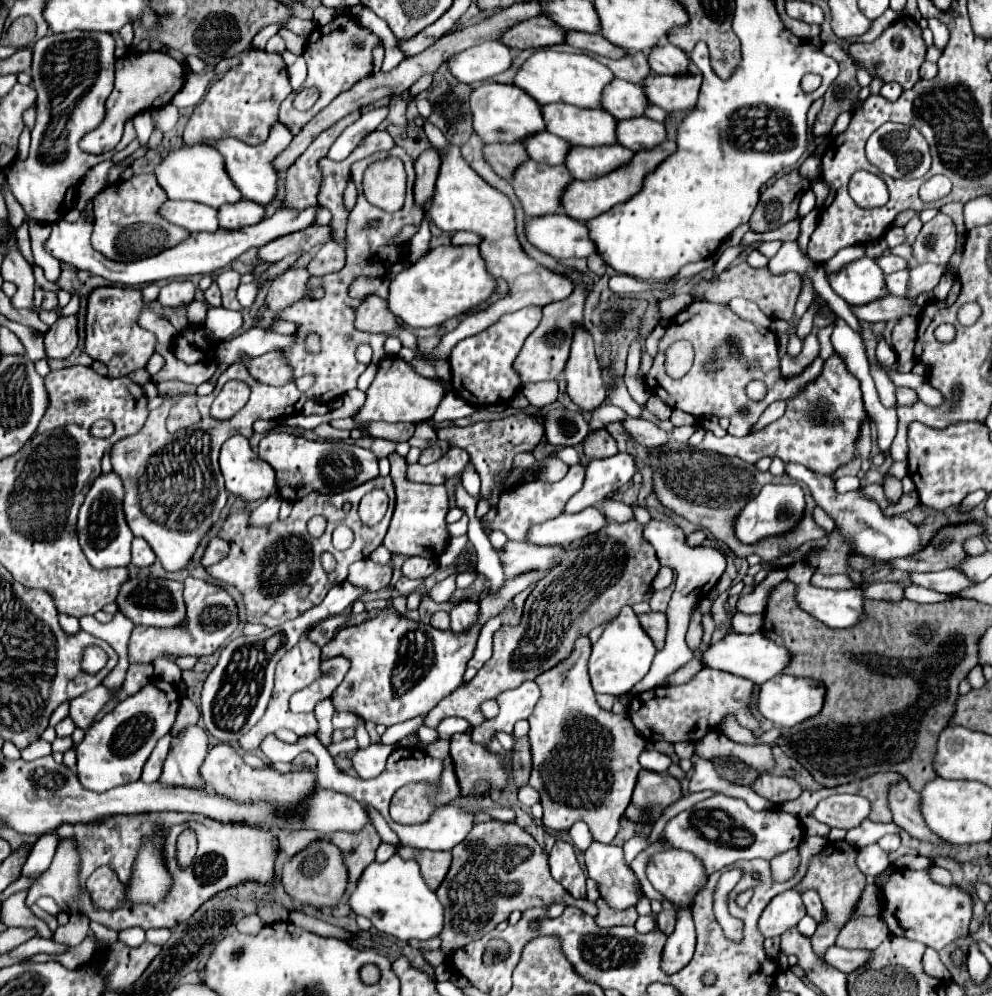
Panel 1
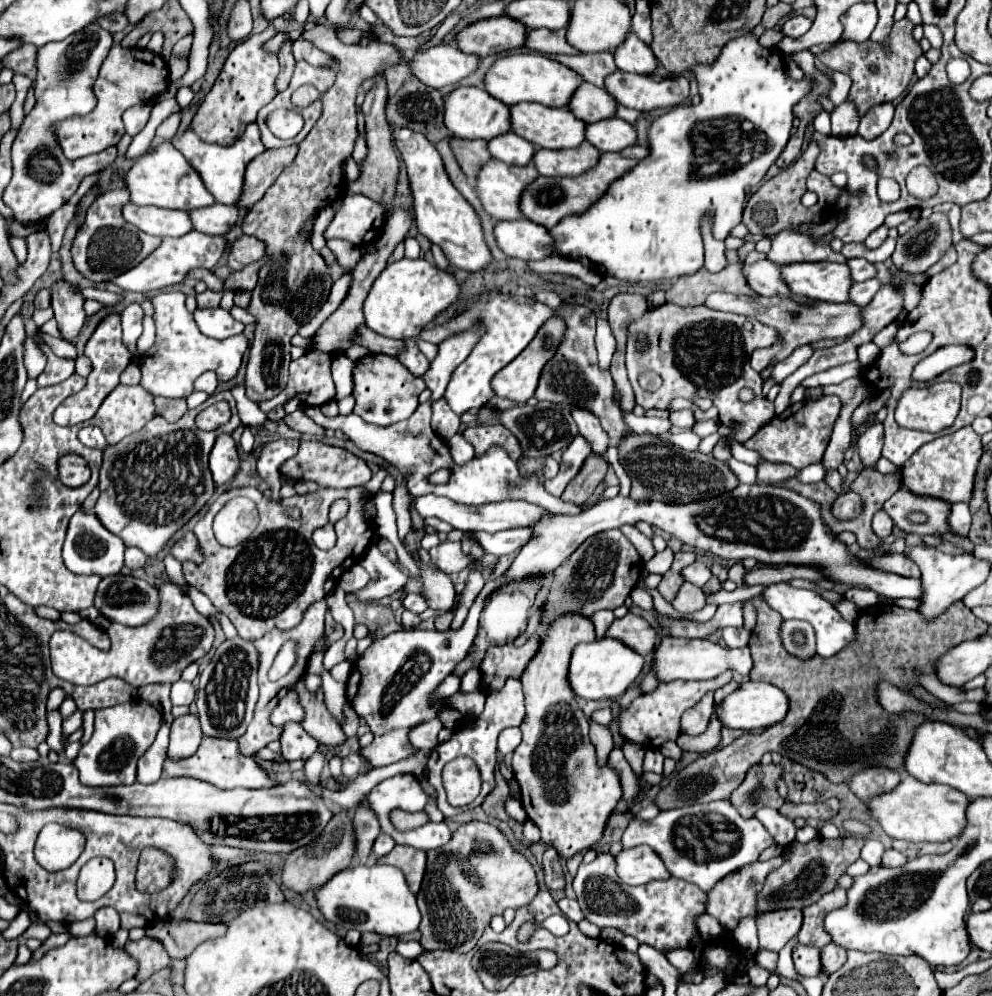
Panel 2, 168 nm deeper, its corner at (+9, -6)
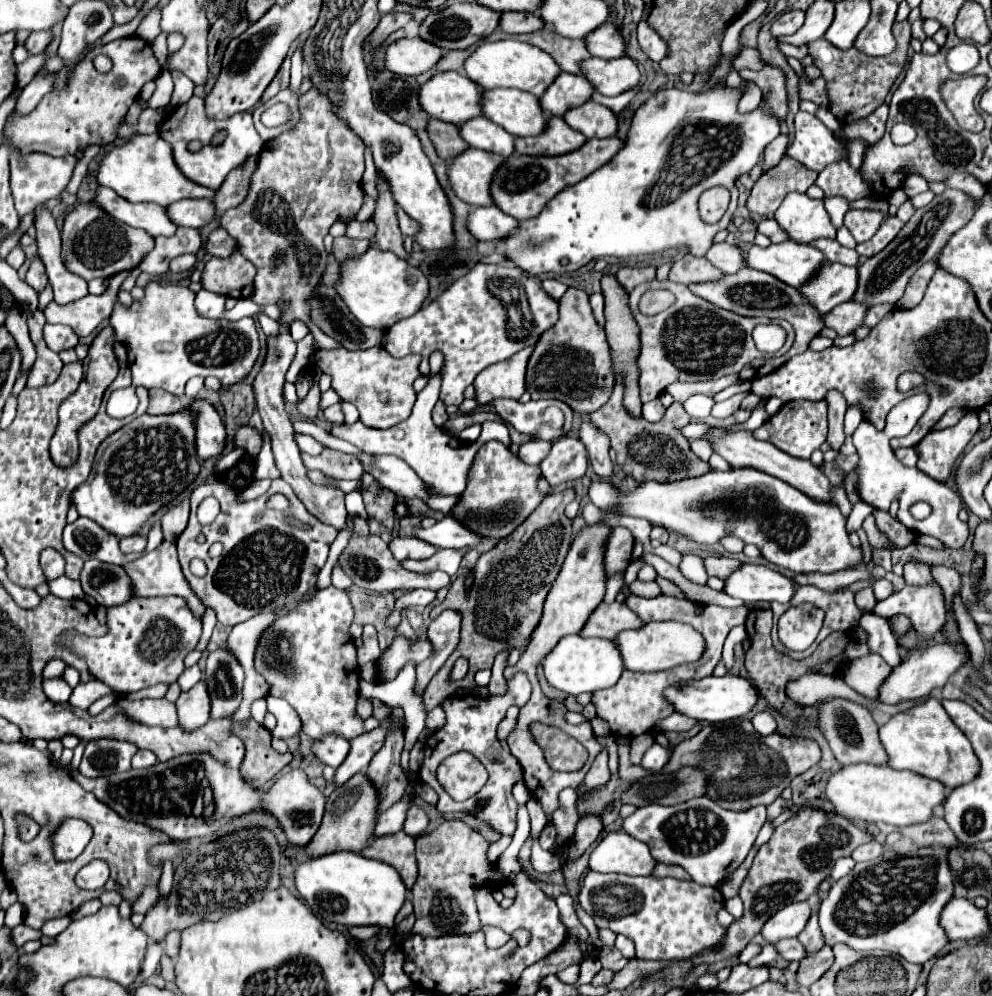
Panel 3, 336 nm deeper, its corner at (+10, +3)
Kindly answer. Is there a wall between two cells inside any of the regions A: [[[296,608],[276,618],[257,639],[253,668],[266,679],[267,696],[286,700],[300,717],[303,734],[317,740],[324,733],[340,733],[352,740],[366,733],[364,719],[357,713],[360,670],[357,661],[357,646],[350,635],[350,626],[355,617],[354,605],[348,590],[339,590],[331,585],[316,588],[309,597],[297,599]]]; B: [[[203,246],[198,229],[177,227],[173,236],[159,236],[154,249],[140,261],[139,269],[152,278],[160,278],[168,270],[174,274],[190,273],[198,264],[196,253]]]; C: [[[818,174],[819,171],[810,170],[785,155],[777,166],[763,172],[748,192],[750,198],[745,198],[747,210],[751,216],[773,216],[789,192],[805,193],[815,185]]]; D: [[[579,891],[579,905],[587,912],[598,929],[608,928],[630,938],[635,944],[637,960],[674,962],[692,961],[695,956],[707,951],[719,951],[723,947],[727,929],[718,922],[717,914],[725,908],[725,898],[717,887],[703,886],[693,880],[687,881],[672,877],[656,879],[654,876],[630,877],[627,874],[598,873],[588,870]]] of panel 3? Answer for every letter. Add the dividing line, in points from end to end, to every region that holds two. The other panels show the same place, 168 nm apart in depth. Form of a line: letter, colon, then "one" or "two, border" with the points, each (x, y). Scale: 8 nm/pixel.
A: one
B: two, border (195, 255), (187, 252), (176, 256), (168, 264), (169, 269)
C: one
D: one

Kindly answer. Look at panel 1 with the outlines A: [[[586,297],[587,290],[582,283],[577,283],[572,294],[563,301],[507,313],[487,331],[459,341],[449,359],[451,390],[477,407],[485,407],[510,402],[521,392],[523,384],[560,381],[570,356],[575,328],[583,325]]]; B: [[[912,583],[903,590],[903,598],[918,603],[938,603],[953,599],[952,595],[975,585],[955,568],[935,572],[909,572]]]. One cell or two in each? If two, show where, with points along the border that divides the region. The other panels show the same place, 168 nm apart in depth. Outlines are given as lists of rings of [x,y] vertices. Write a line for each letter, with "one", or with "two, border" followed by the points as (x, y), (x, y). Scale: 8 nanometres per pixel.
A: two, border (543, 307), (538, 326), (525, 339), (512, 363), (512, 368), (522, 384)
B: two, border (912, 584), (918, 584), (936, 592), (947, 592), (950, 594)

